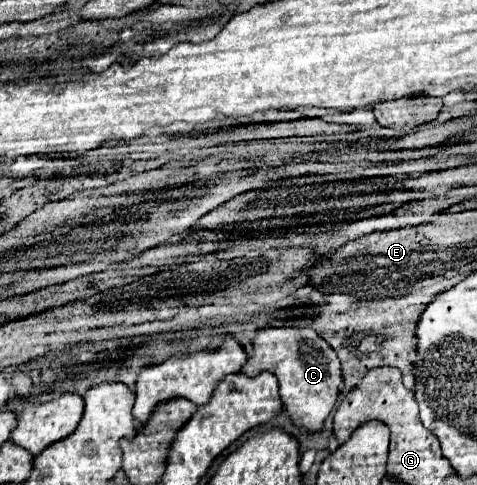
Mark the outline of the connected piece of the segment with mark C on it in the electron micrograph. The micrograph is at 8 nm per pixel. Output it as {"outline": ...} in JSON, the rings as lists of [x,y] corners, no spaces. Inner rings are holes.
{"outline":[[[265,328],[257,332],[257,338],[253,342],[253,356],[247,360],[243,374],[247,376],[257,376],[261,372],[271,372],[277,376],[279,380],[279,392],[281,392],[281,400],[287,408],[289,418],[293,418],[293,422],[305,430],[307,434],[319,434],[323,430],[323,424],[327,420],[327,416],[331,414],[337,396],[341,392],[341,382],[343,382],[343,374],[341,374],[341,364],[339,358],[335,354],[335,350],[321,338],[317,336],[315,330],[311,328]]]}

